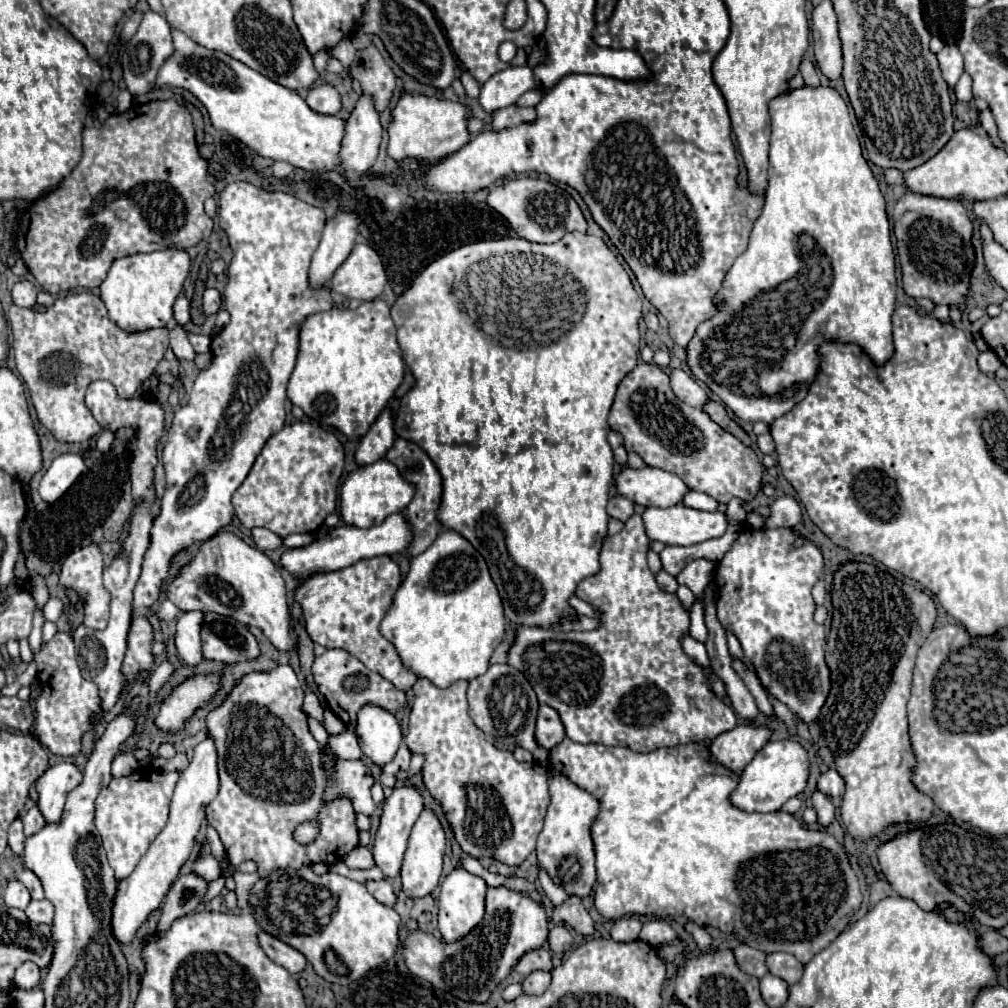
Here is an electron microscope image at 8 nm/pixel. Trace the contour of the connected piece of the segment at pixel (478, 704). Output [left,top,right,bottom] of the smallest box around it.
[468,664,548,766]

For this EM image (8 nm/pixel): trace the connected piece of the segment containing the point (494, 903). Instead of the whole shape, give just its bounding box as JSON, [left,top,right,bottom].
[402,886,548,1004]

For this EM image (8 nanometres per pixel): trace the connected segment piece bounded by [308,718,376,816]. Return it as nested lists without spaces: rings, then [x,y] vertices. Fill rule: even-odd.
[[[308,718],[308,726],[322,750],[322,760],[320,760],[322,770],[328,772],[322,800],[332,802],[336,798],[350,798],[356,812],[372,816],[376,810],[376,804],[372,800],[372,794],[368,792],[374,786],[376,778],[370,772],[364,772],[364,764],[360,760],[338,760],[328,748],[328,734],[324,726],[316,718]]]

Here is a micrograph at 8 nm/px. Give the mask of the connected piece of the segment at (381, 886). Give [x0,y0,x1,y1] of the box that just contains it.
[364,880,396,906]

